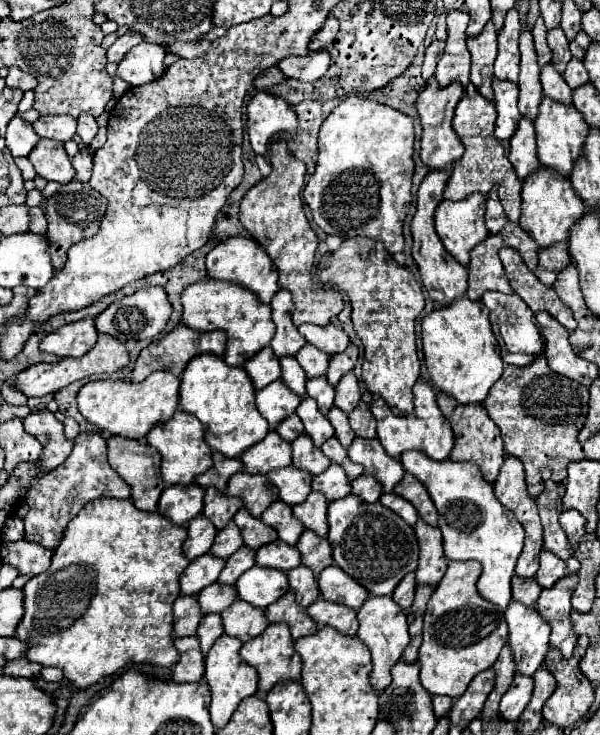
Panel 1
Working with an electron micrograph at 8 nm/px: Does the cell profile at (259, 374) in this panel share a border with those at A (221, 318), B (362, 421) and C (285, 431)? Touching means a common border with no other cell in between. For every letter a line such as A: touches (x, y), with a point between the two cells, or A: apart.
A: touches (254, 354)
B: apart
C: apart

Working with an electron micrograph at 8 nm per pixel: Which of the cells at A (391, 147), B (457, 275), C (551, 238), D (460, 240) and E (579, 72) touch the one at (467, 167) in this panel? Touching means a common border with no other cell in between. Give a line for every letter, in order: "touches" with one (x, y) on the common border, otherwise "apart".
A: apart
B: touches (445, 184)
C: touches (521, 202)
D: touches (465, 197)
E: apart

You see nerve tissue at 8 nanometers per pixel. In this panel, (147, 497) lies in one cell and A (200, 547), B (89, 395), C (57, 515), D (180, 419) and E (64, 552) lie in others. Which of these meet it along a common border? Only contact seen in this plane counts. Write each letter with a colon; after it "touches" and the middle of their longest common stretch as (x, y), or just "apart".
A: apart
B: touches (126, 437)
C: touches (115, 470)
D: touches (160, 460)
E: touches (140, 508)

